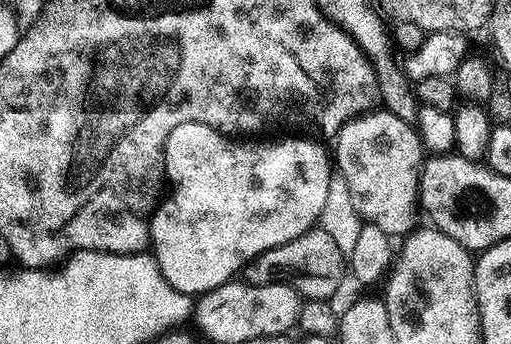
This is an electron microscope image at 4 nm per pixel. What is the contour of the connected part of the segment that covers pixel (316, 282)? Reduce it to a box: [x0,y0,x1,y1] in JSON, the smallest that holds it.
[241,226,345,301]

